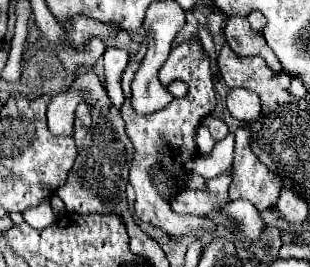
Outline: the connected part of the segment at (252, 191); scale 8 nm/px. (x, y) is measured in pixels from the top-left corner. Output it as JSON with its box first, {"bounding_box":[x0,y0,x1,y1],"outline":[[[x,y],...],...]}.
{"bounding_box":[228,125,282,211],"outline":[[[246,125],[236,129],[236,149],[230,175],[232,175],[232,183],[228,189],[230,199],[248,199],[256,205],[258,211],[276,205],[282,181],[252,151],[250,129]]]}

